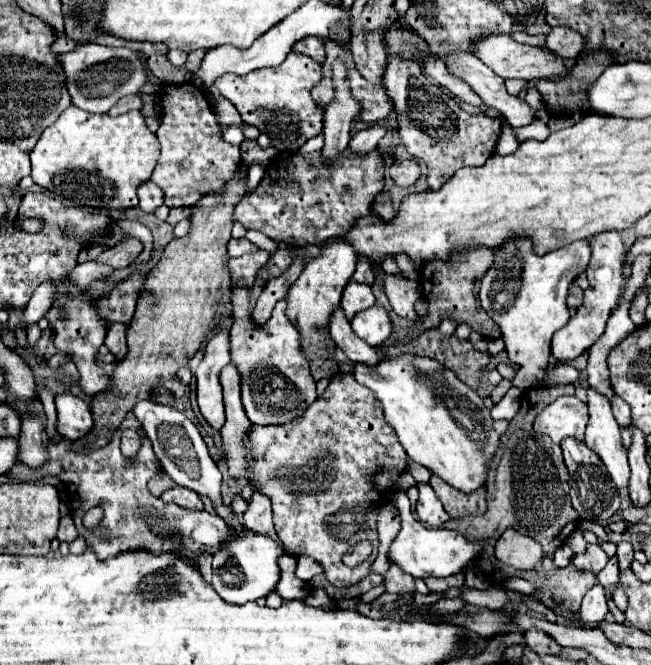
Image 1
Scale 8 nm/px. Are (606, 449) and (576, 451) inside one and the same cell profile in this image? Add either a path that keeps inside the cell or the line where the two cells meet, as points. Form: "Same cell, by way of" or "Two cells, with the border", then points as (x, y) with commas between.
Two cells, with the border (584, 441), (586, 446), (592, 452), (596, 452), (600, 460), (602, 460), (611, 481), (615, 484), (615, 489), (621, 494), (621, 497)

